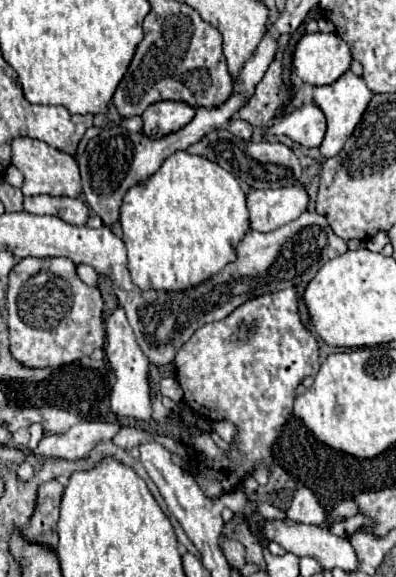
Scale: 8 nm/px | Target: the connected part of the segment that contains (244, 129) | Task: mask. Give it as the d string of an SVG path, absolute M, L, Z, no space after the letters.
M242 119L230 121L230 131L244 141L250 141L250 137L252 137L252 125L248 121L242 121Z

